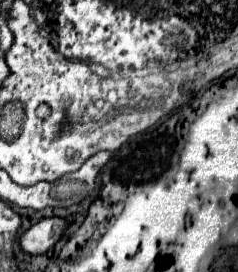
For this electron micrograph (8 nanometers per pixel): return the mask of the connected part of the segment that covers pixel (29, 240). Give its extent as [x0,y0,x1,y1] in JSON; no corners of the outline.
[18,217,66,255]

